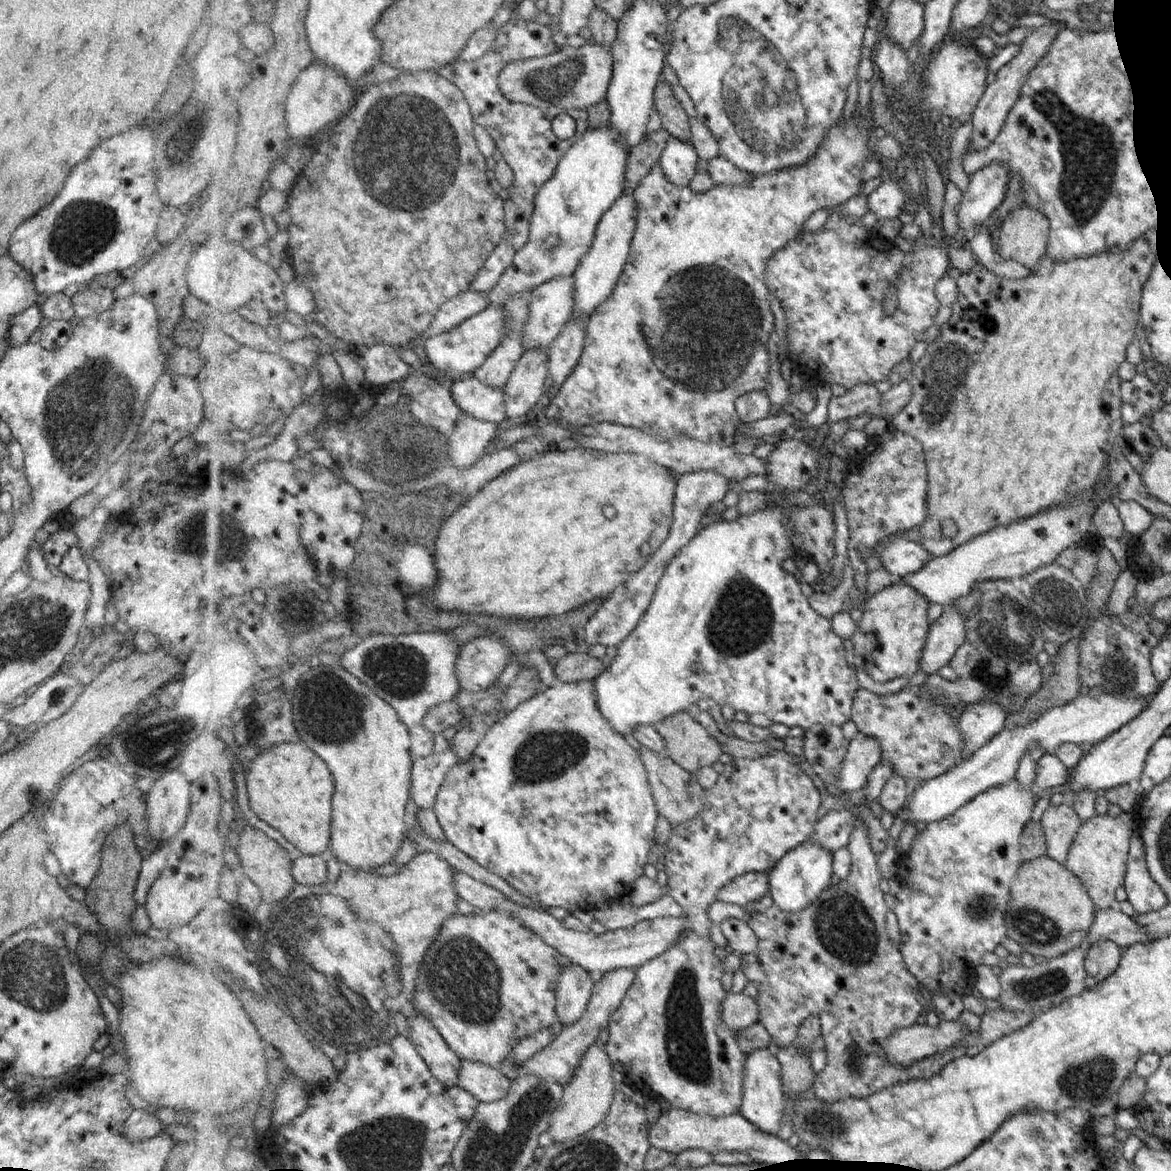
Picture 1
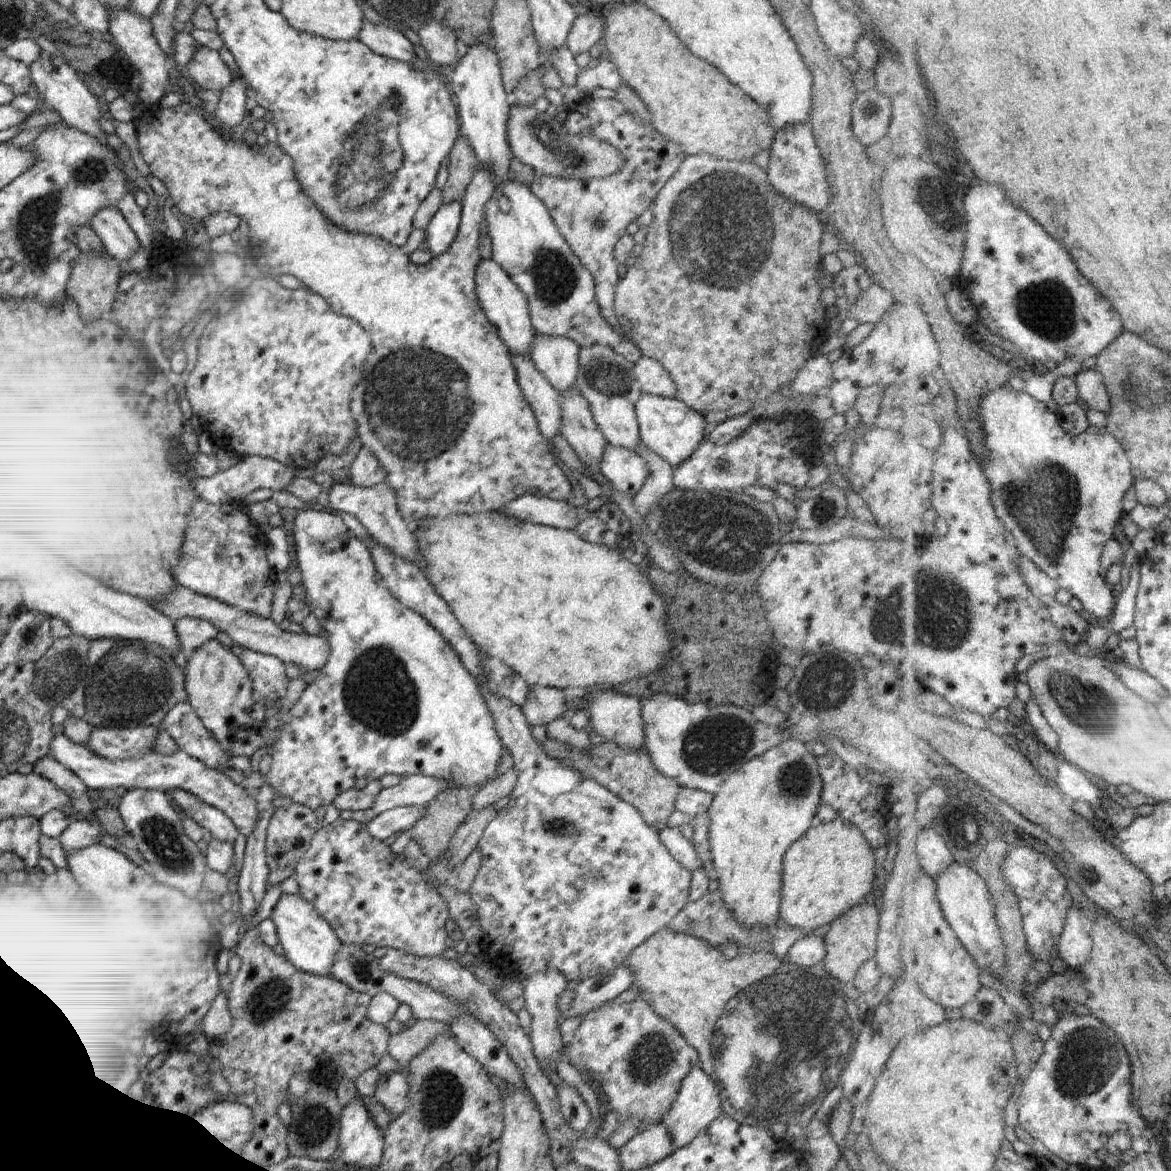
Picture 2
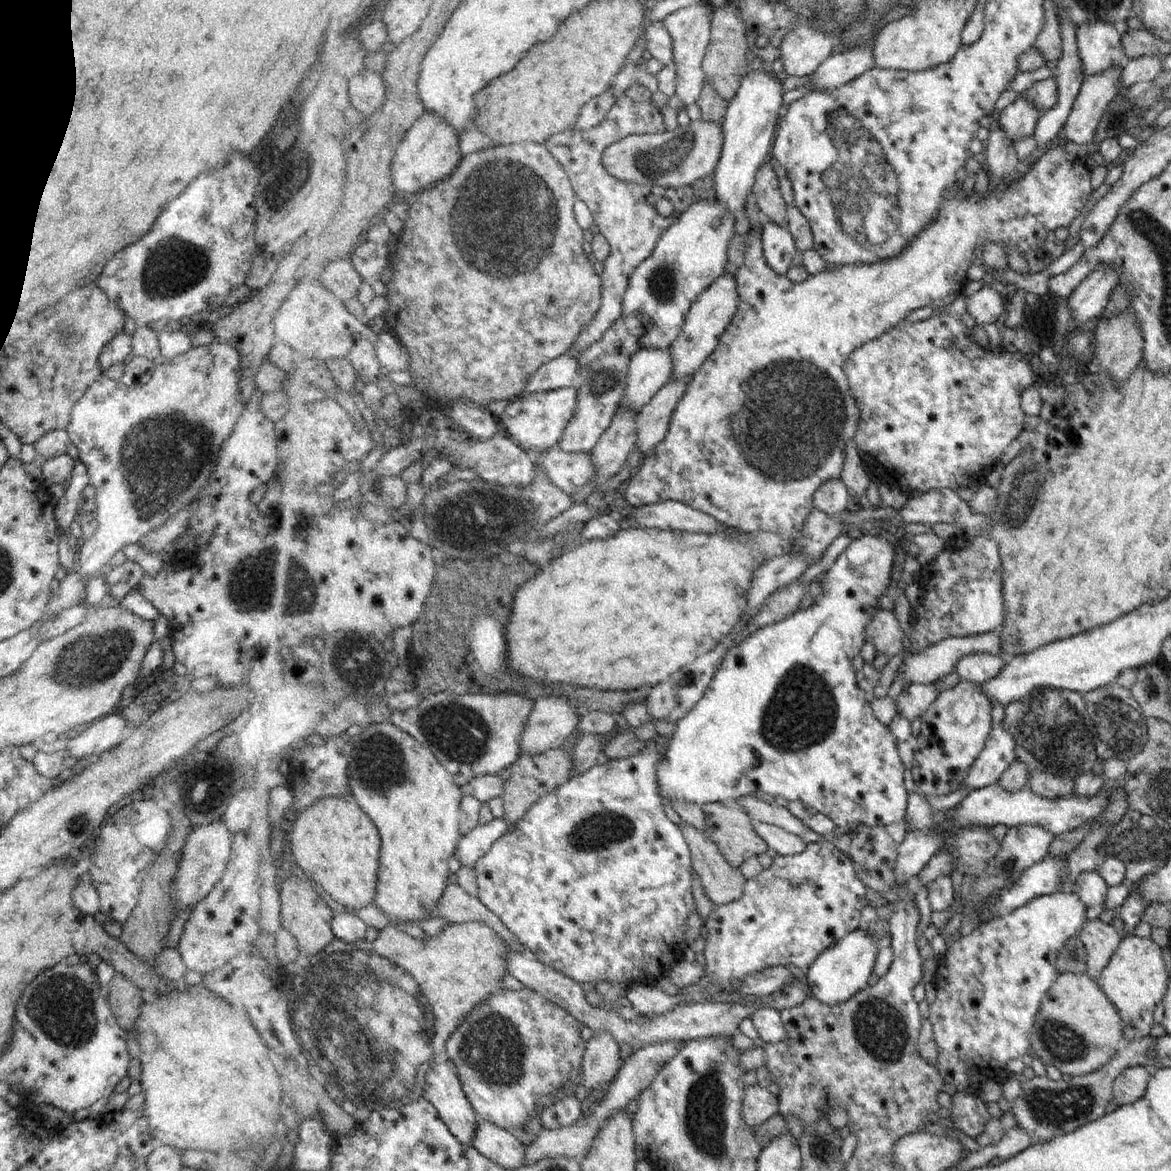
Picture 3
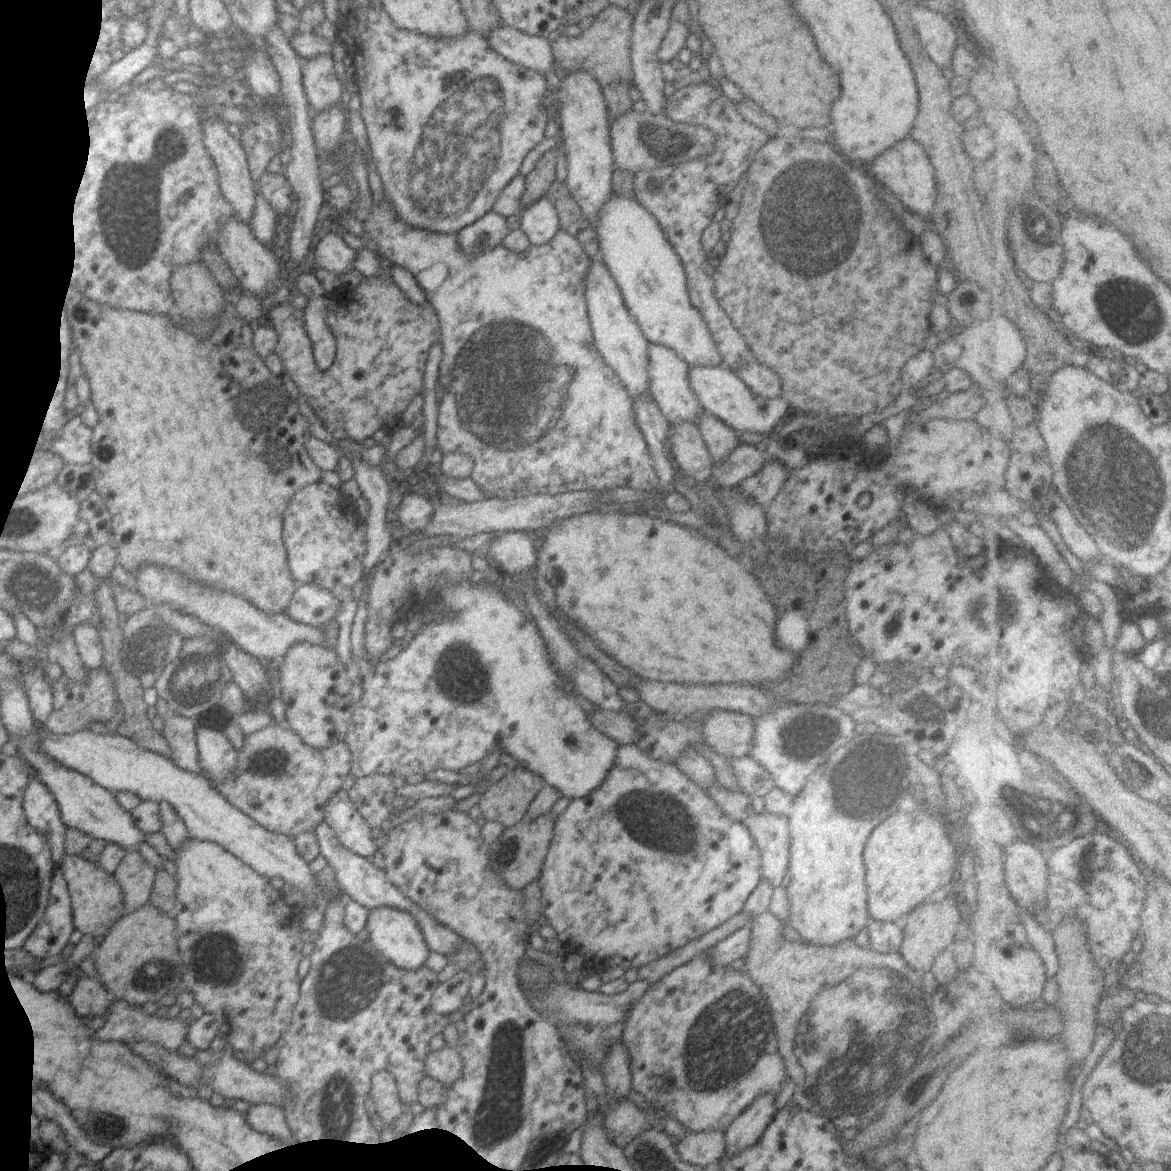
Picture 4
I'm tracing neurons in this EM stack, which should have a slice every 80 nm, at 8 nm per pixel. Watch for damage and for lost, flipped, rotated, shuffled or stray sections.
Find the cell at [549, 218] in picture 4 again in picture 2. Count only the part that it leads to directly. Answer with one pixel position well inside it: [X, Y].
[442, 231]

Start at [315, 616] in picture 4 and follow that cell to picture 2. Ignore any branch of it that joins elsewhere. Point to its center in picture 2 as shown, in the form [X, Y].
[192, 633]

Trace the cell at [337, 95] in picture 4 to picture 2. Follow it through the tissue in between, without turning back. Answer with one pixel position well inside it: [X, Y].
[206, 70]

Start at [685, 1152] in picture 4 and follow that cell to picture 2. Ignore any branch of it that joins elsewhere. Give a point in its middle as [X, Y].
[652, 1145]

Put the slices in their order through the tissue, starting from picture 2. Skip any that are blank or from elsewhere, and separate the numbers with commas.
2, 3, 1, 4

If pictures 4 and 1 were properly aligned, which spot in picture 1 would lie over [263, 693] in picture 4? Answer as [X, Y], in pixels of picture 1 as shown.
[939, 643]

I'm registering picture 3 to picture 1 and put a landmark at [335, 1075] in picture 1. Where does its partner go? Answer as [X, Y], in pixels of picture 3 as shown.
[358, 1133]

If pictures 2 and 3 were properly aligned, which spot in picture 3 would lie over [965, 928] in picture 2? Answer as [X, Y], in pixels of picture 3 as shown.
[193, 890]

